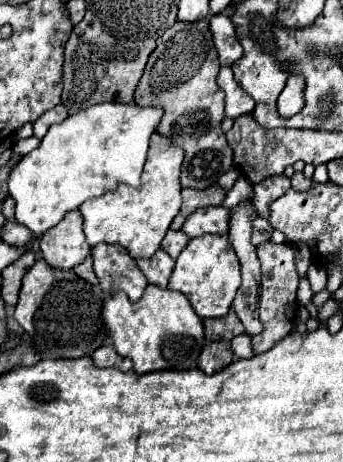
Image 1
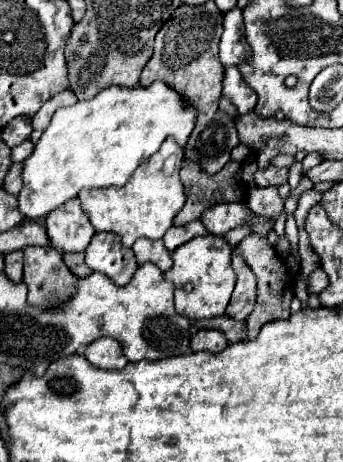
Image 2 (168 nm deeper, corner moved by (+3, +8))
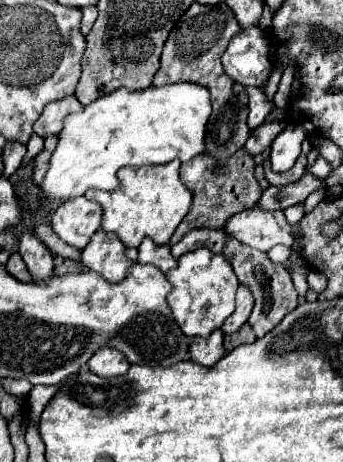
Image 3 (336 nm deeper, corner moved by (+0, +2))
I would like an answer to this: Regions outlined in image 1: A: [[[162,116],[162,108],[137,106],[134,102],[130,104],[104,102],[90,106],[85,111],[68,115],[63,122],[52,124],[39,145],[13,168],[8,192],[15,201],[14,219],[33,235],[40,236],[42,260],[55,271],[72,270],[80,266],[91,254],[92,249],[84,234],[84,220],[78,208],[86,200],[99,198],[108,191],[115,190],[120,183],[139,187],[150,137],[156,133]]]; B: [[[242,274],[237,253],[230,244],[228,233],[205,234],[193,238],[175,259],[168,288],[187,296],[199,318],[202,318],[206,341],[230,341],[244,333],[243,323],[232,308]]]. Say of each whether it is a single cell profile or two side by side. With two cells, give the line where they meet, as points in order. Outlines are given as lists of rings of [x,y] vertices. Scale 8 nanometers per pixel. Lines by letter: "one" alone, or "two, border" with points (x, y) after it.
A: two, border (77, 210), (69, 211), (54, 226), (47, 229), (40, 236)
B: two, border (231, 306), (225, 315), (202, 319)

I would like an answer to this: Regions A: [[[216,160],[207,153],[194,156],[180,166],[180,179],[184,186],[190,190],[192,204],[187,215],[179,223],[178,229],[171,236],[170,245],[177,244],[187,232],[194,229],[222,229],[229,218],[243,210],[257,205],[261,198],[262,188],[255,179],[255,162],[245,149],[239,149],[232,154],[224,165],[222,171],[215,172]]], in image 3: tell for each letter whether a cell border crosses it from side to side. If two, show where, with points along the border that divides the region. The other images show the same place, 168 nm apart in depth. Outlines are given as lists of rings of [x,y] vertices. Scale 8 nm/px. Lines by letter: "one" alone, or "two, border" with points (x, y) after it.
A: one

